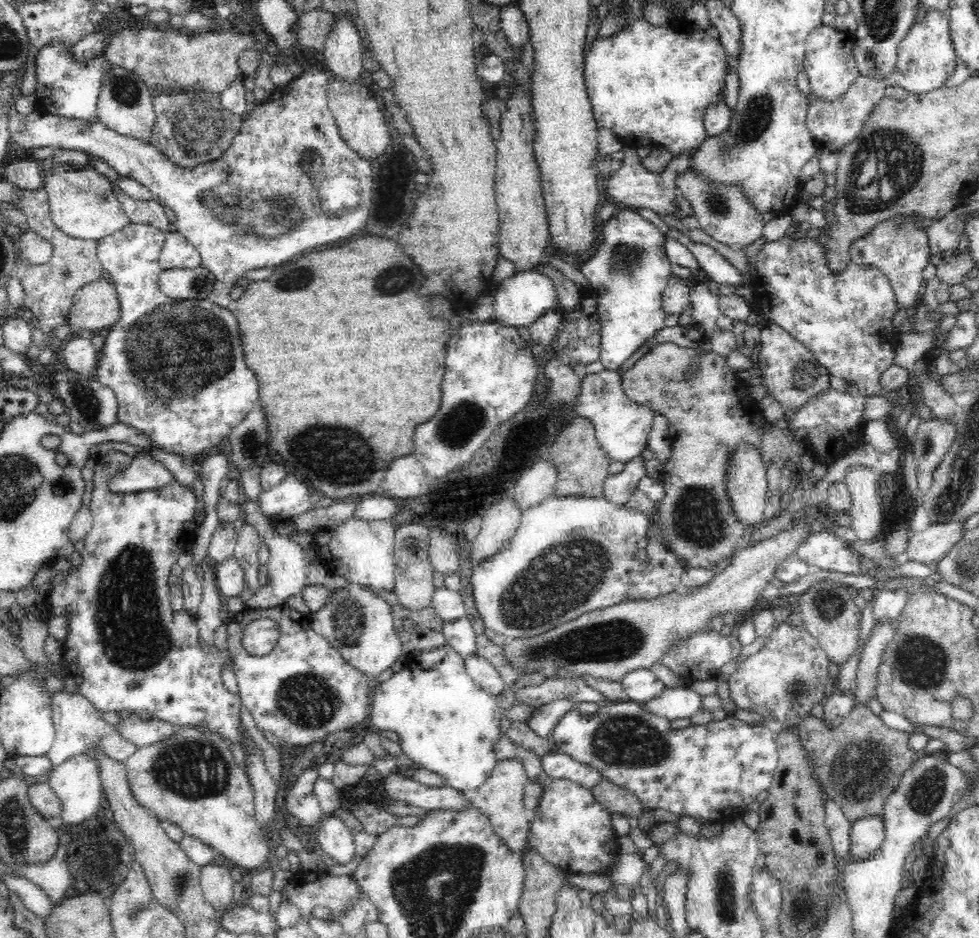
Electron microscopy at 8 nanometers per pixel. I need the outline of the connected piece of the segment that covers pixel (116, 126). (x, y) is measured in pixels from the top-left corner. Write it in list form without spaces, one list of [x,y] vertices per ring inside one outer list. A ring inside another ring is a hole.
[[[111,64],[111,72],[105,75],[105,80],[100,83],[100,98],[97,99],[96,108],[97,119],[104,126],[120,135],[150,143],[149,140],[153,136],[152,128],[156,120],[153,98],[146,83],[133,72],[132,68]]]

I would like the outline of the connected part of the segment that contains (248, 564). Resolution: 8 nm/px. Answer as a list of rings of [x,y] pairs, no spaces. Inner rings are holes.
[[[247,521],[237,535],[237,544],[234,557],[244,568],[245,586],[240,598],[245,603],[260,588],[258,583],[258,572],[262,568],[259,564],[258,551],[262,544],[259,533]]]

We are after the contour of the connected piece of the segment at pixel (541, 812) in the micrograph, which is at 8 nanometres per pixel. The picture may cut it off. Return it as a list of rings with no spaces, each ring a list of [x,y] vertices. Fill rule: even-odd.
[[[502,734],[496,744],[494,744],[494,753],[498,760],[506,758],[520,758],[524,762],[524,767],[529,779],[538,781],[544,785],[544,792],[540,796],[537,810],[531,814],[529,824],[529,834],[527,836],[528,844],[536,849],[542,857],[550,864],[558,867],[566,874],[598,874],[604,875],[615,868],[616,857],[619,857],[618,836],[611,825],[611,810],[608,810],[603,803],[600,803],[587,787],[580,786],[576,782],[562,778],[554,779],[546,776],[541,766],[541,757],[536,753],[528,752],[524,747],[515,745],[506,734]]]

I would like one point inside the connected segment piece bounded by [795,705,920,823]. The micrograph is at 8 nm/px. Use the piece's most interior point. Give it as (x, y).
(859, 763)

